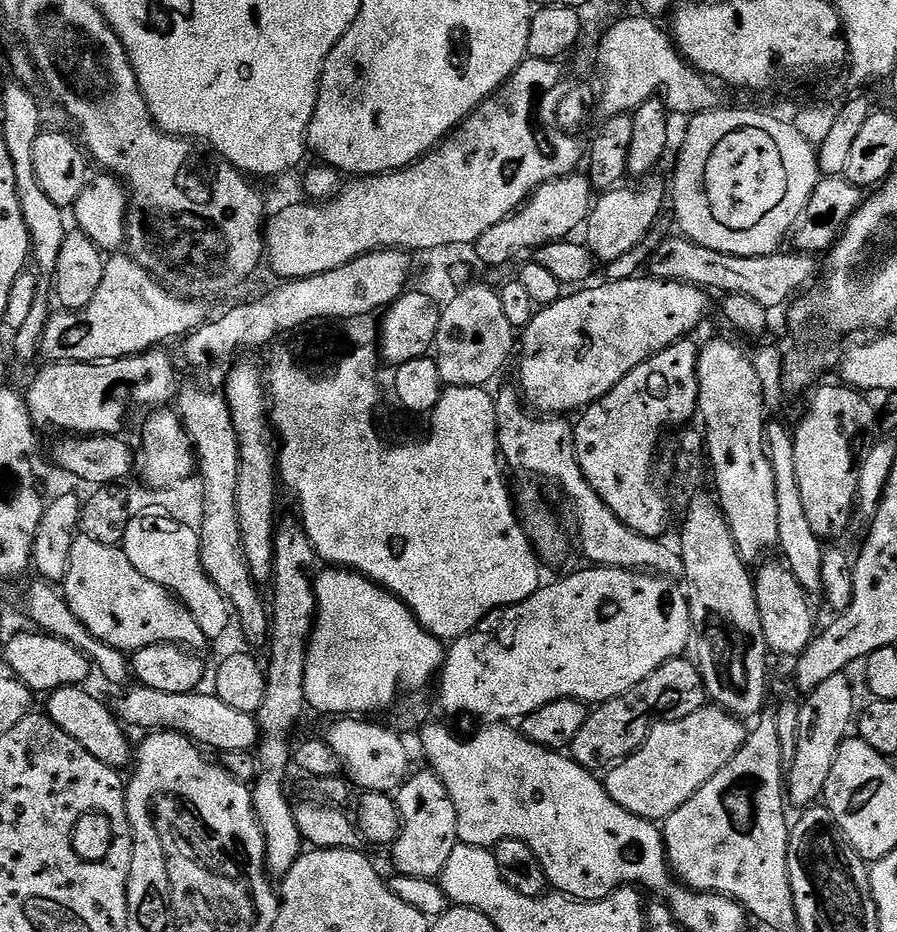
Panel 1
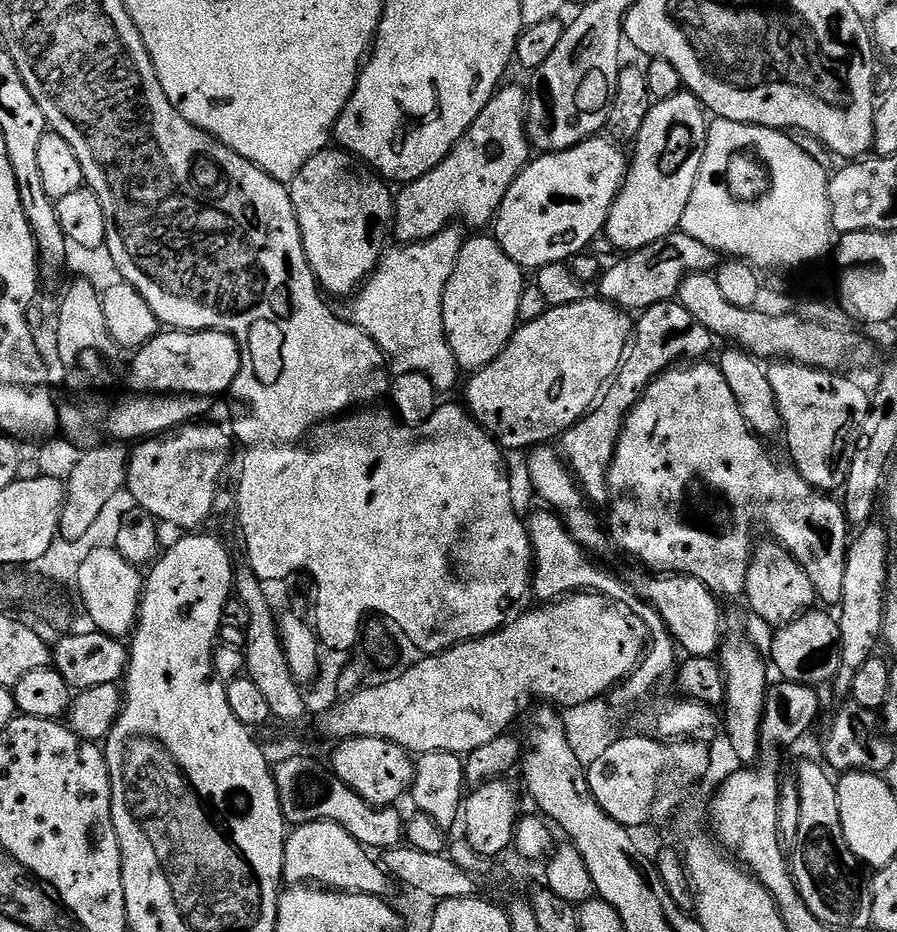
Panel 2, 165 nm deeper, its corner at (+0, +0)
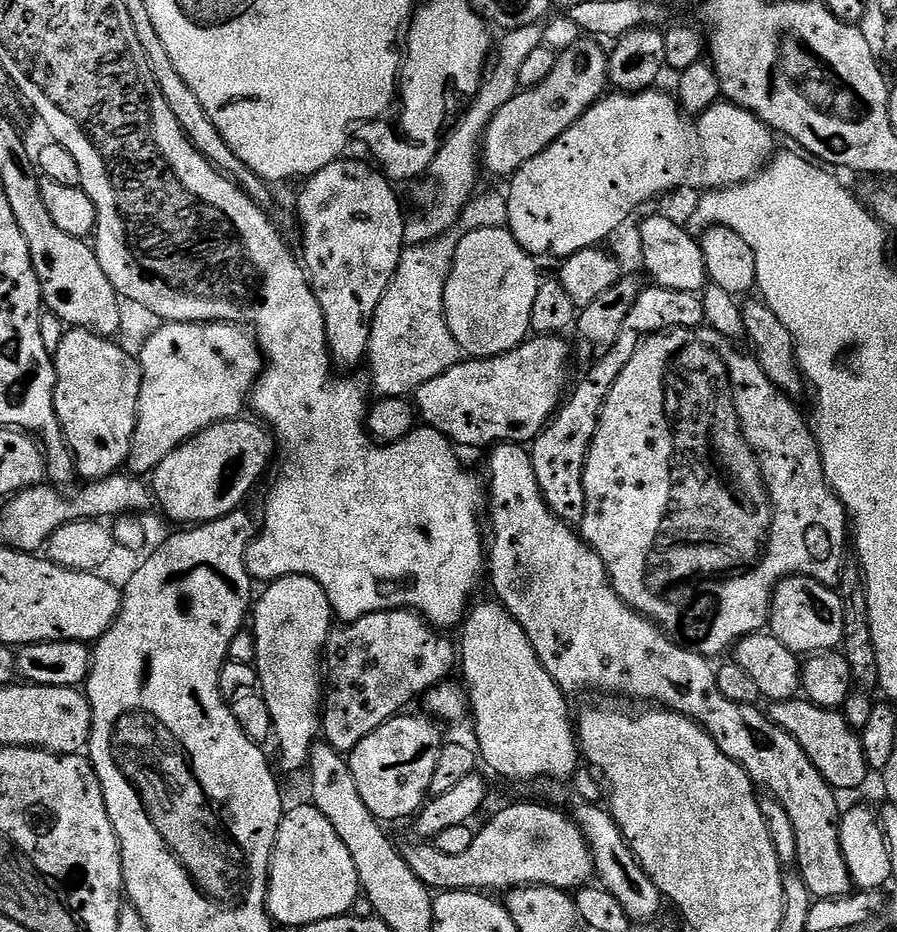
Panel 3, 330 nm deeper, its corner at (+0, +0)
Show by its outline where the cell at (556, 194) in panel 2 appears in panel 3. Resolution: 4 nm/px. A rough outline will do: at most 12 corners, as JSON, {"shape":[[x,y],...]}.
{"shape":[[613,91],[506,188],[533,257],[777,151],[750,110]]}

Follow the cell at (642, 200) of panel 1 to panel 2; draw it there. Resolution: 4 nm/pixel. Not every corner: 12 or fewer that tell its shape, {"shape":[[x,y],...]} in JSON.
{"shape":[[693,92],[653,103],[604,224],[621,253],[679,229],[706,154]]}

